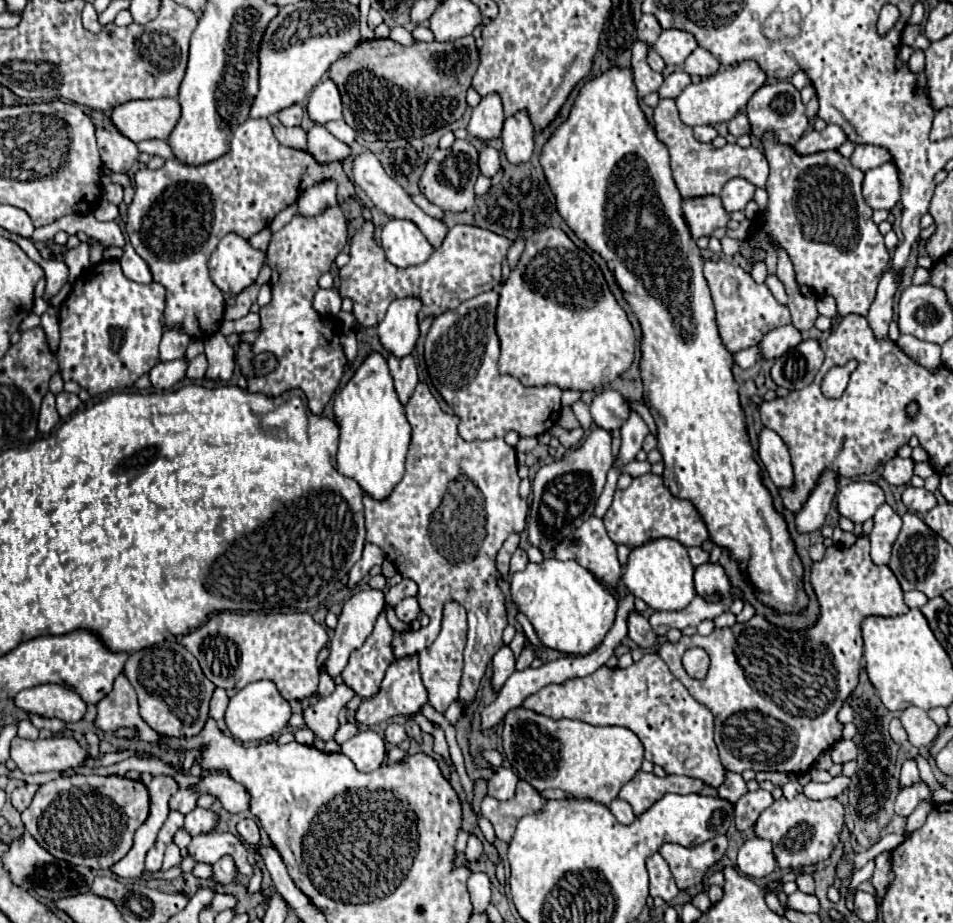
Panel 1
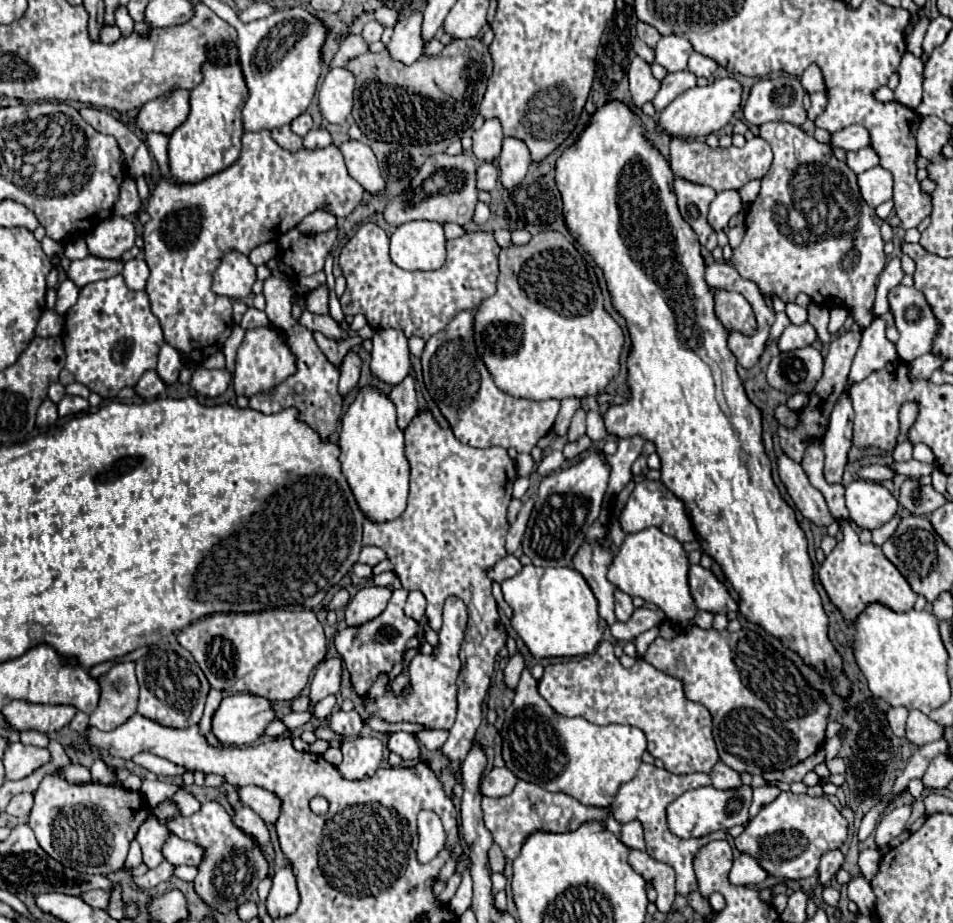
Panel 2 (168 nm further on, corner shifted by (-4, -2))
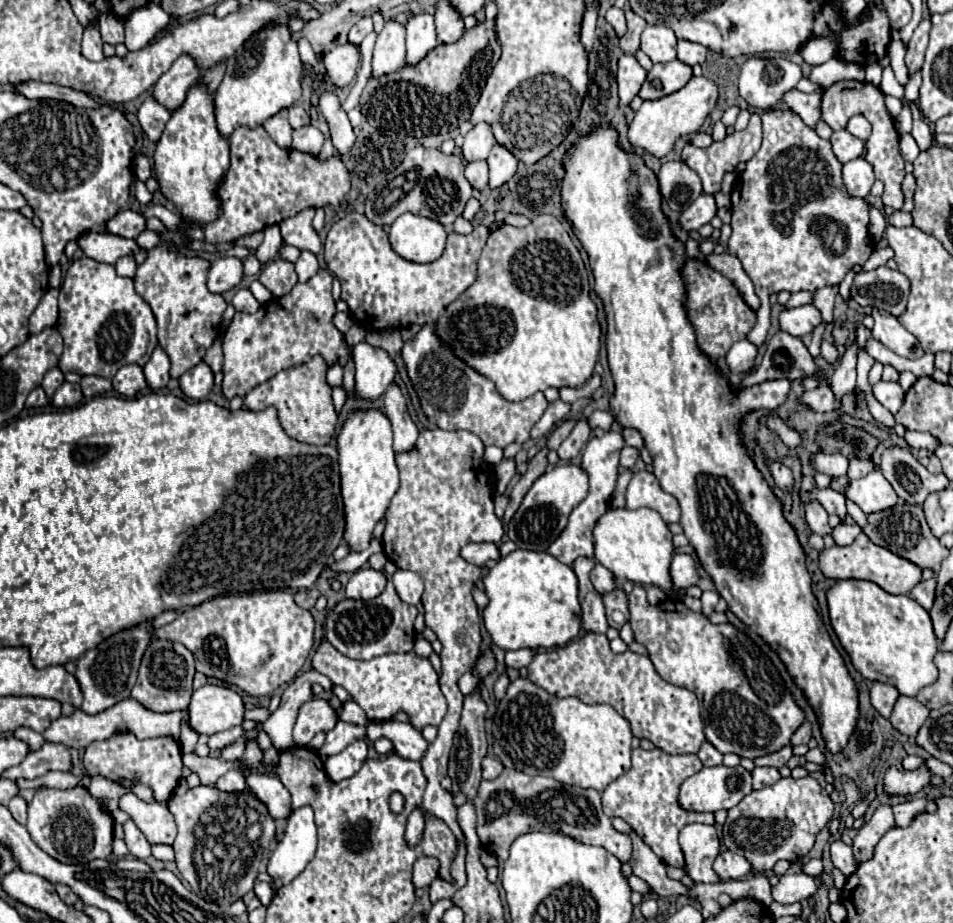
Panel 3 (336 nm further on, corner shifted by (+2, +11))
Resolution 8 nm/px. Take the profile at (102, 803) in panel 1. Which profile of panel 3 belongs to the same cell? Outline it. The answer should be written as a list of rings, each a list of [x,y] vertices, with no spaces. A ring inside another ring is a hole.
[[[73,786],[67,790],[39,788],[29,802],[27,830],[41,850],[49,852],[49,856],[63,864],[87,864],[97,858],[109,858],[113,852],[113,816],[103,808],[103,800],[93,798],[85,786]]]

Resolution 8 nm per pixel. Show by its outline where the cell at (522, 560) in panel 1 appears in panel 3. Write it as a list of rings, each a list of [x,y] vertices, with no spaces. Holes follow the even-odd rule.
[[[467,544],[461,550],[461,556],[469,564],[475,564],[475,566],[483,566],[487,560],[499,560],[501,558],[497,544]]]

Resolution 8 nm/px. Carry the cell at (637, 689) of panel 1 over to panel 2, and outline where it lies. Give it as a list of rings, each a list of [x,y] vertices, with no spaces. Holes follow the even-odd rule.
[[[601,641],[597,649],[579,659],[579,661],[569,661],[569,663],[557,663],[557,665],[547,665],[543,677],[539,679],[539,693],[545,697],[545,701],[565,717],[585,717],[587,721],[595,725],[609,725],[609,723],[625,723],[641,729],[647,737],[647,751],[661,759],[665,763],[665,769],[677,775],[683,773],[709,773],[715,761],[719,761],[715,741],[711,735],[711,715],[709,711],[693,703],[685,697],[683,685],[679,679],[673,679],[661,671],[657,671],[653,665],[647,661],[639,659],[635,661],[633,667],[625,669],[619,659],[613,655],[613,645],[609,641]]]

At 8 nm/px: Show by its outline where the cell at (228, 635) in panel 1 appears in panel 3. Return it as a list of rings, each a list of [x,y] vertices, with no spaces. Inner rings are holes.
[[[271,590],[245,596],[219,596],[181,612],[177,620],[159,628],[157,638],[185,644],[197,662],[197,672],[239,686],[251,696],[265,696],[289,684],[313,648],[315,620],[295,604],[293,594]]]

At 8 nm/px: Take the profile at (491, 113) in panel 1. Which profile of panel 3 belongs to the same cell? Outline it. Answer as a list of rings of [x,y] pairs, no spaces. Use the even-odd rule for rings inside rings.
[[[475,124],[463,142],[463,158],[467,162],[473,160],[485,160],[489,156],[489,150],[493,148],[495,138],[489,128],[489,124]]]

